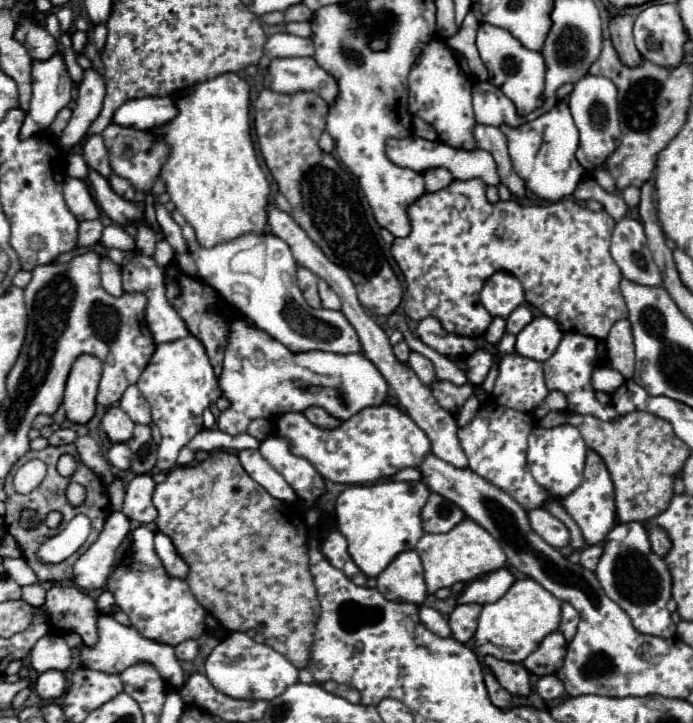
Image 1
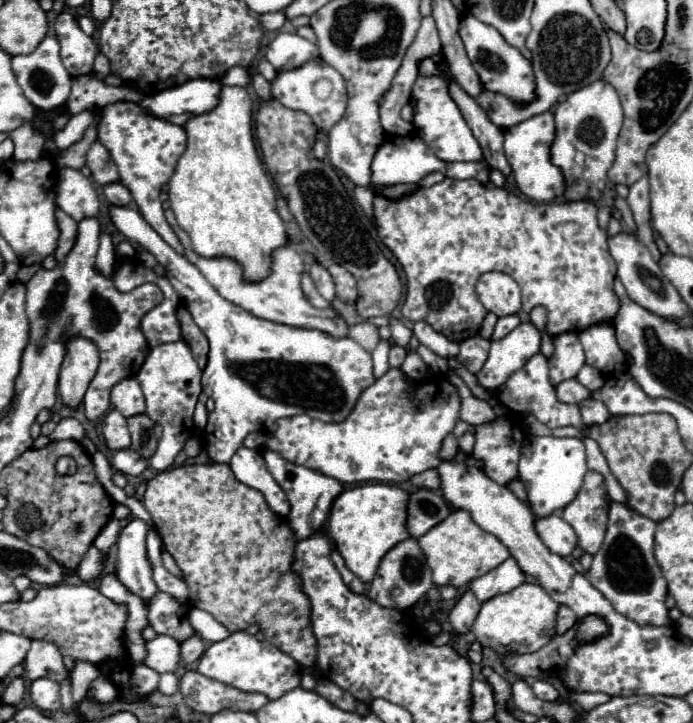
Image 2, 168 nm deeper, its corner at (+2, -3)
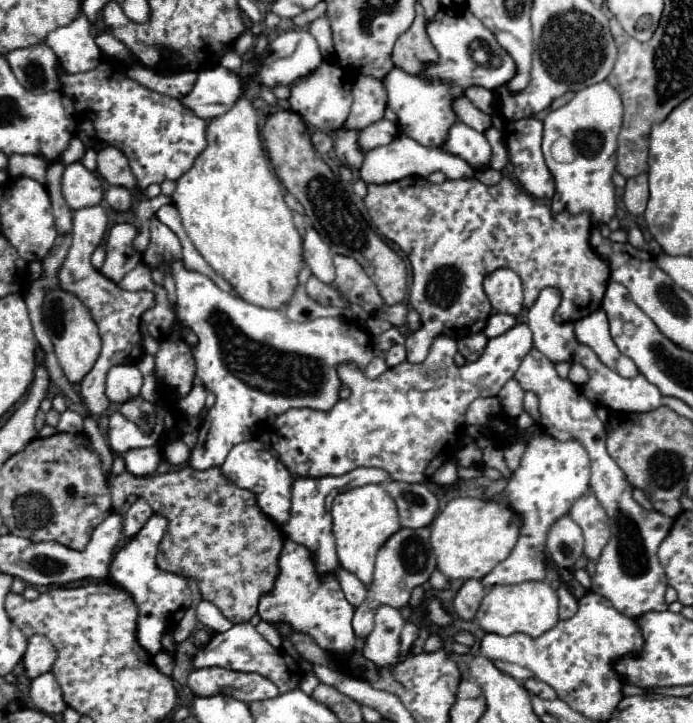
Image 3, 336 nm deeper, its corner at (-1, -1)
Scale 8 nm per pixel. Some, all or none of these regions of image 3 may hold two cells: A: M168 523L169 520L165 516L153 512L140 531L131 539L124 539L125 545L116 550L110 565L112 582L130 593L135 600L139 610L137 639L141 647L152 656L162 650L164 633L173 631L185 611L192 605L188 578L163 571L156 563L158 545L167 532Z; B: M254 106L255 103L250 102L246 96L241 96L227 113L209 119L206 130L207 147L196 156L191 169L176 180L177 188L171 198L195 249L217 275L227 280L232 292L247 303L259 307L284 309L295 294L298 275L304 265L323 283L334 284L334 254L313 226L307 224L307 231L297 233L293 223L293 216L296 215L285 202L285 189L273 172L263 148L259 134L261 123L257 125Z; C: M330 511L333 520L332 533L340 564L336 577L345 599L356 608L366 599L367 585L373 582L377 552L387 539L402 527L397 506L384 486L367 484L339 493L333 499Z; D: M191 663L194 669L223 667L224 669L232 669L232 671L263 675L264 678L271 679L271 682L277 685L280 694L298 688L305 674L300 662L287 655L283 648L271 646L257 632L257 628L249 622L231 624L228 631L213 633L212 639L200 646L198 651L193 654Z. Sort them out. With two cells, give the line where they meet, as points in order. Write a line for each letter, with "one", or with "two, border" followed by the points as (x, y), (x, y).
A: one
B: two, border (302, 232), (301, 248), (305, 264)
C: two, border (340, 568), (349, 570), (366, 585)
D: one

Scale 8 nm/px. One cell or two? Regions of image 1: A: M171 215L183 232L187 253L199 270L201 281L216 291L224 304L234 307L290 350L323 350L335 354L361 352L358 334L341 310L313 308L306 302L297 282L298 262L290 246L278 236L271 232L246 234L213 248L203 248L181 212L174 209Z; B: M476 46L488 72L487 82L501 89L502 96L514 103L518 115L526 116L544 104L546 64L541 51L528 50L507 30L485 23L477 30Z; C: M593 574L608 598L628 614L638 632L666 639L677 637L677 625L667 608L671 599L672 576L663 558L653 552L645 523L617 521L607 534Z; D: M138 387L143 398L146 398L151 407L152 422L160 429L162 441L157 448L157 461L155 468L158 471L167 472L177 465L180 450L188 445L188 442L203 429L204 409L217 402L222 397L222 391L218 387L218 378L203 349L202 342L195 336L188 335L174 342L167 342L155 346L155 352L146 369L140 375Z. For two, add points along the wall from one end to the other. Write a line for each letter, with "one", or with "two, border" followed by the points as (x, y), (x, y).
A: one
B: one
C: one
D: one

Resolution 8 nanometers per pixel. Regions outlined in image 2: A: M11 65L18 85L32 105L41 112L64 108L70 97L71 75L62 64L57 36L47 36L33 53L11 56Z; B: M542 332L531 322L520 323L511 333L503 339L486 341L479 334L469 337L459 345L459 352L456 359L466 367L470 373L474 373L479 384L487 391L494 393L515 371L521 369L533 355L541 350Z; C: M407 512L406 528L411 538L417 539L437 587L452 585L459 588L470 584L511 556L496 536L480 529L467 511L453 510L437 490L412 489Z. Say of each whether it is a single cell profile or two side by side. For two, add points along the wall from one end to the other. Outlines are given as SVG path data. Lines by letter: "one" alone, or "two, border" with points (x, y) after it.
A: one
B: two, border (491, 342), (485, 363), (475, 374)
C: two, border (452, 509), (440, 522), (432, 526), (417, 540)

